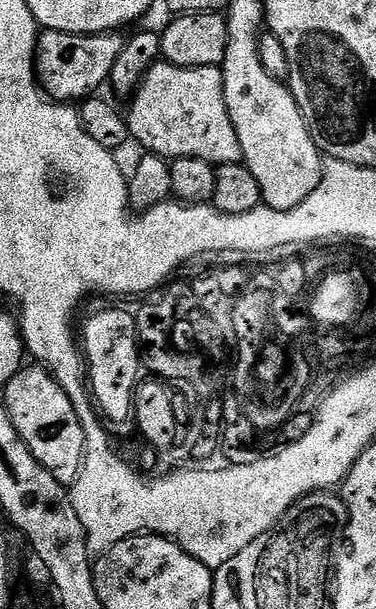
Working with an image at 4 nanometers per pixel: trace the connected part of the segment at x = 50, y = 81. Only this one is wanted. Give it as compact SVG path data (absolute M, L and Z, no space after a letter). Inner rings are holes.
M44 30L35 44L35 73L43 94L48 100L68 105L94 96L98 92L95 90L110 80L113 65L121 57L124 40L119 37L115 33L74 35Z

